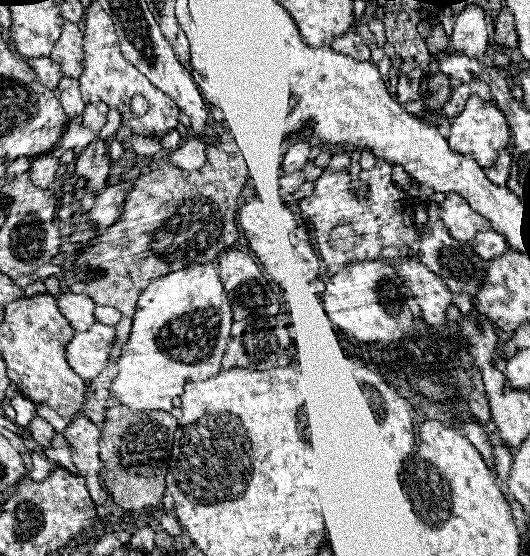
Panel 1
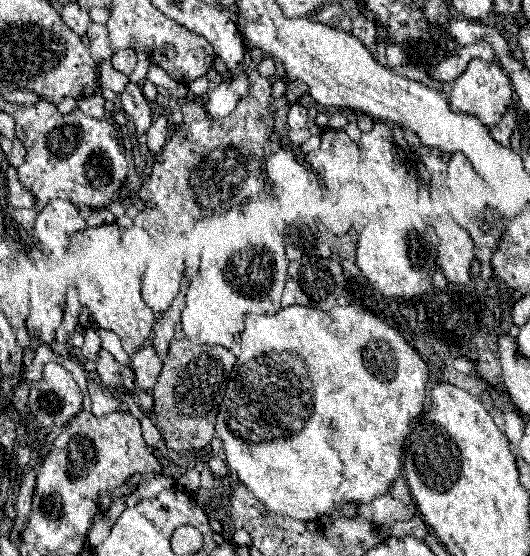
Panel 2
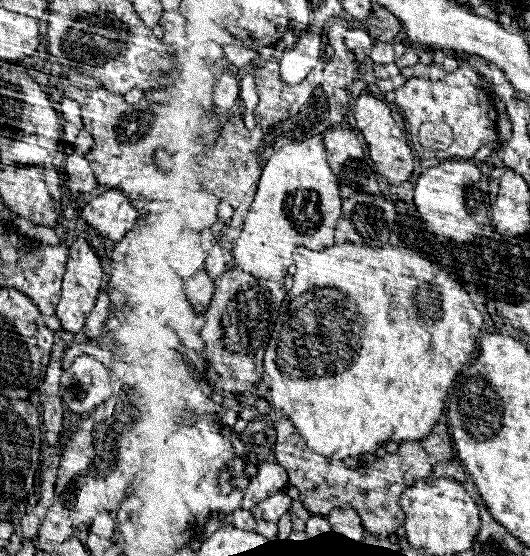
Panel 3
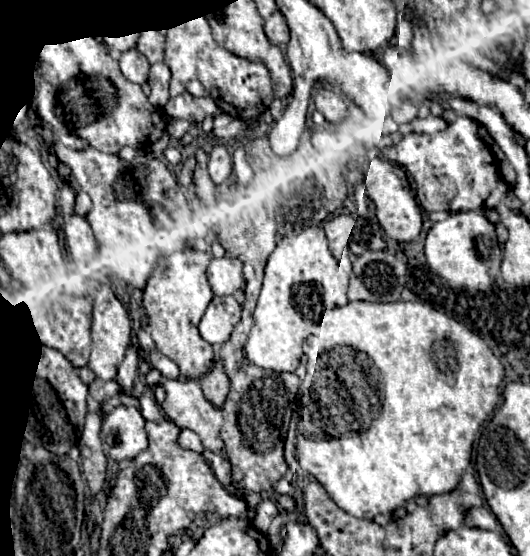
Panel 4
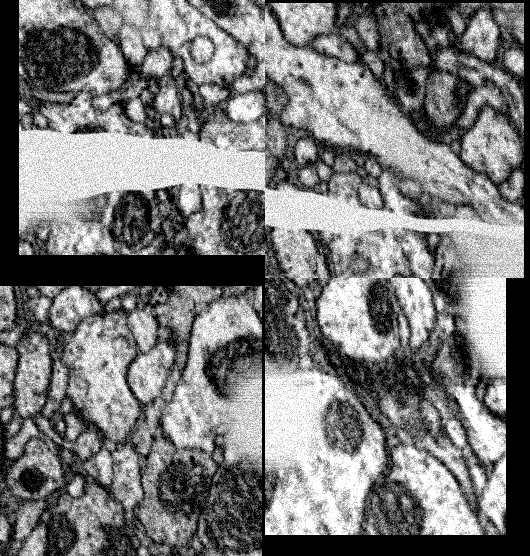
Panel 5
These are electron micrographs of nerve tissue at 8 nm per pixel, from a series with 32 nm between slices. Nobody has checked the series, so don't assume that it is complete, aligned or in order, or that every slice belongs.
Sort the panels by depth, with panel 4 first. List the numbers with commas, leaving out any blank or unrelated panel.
4, 3, 2, 1, 5

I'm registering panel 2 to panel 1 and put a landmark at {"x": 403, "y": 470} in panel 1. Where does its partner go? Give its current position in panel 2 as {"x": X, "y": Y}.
{"x": 408, "y": 432}

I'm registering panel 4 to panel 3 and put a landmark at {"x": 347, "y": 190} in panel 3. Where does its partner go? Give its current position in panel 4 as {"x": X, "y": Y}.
{"x": 356, "y": 250}

